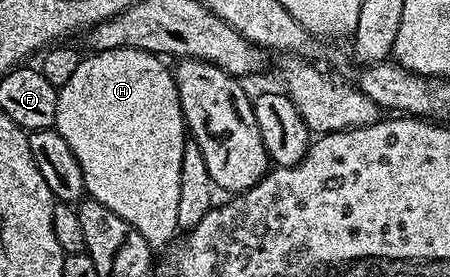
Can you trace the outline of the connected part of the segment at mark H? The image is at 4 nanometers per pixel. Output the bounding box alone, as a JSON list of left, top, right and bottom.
[53,47,188,249]

